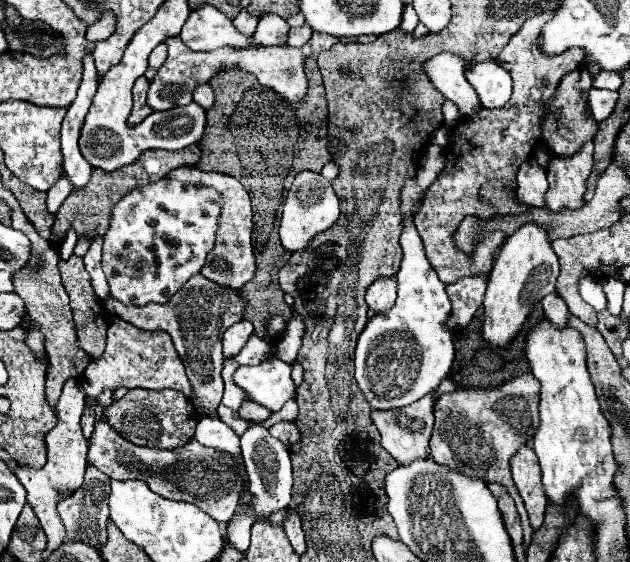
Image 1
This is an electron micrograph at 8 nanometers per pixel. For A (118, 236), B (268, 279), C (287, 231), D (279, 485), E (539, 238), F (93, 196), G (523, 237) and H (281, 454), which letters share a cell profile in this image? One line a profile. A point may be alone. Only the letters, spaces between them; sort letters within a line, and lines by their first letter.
A
B
C
D H
E G
F

